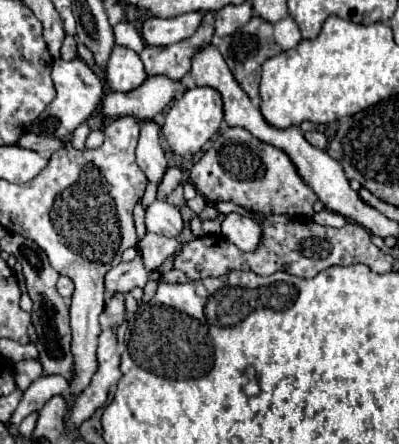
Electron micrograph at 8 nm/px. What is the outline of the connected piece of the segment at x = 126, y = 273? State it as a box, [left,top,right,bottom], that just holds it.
[106,246,148,294]

